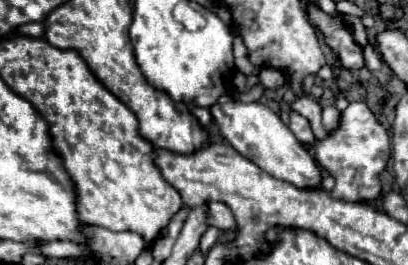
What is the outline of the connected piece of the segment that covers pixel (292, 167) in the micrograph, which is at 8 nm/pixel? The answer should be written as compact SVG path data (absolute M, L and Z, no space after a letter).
M221 96L211 108L211 114L215 122L221 128L221 134L229 140L229 144L247 160L257 164L267 174L285 180L297 188L321 188L321 168L315 162L315 158L301 146L299 140L295 140L293 132L281 122L281 118L271 112L267 106L255 102L255 104L241 104L235 102L231 96Z

